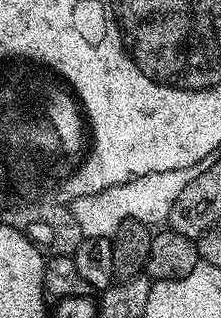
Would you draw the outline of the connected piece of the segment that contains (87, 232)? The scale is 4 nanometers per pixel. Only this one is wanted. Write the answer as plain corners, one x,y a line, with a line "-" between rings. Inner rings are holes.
188,169
151,172
147,176
131,178
128,182
112,186
109,190
76,198
71,204
71,217
86,238
112,239
127,222
143,222
150,228
157,228
168,223
175,202
179,200
179,196
183,196
194,177
194,171

